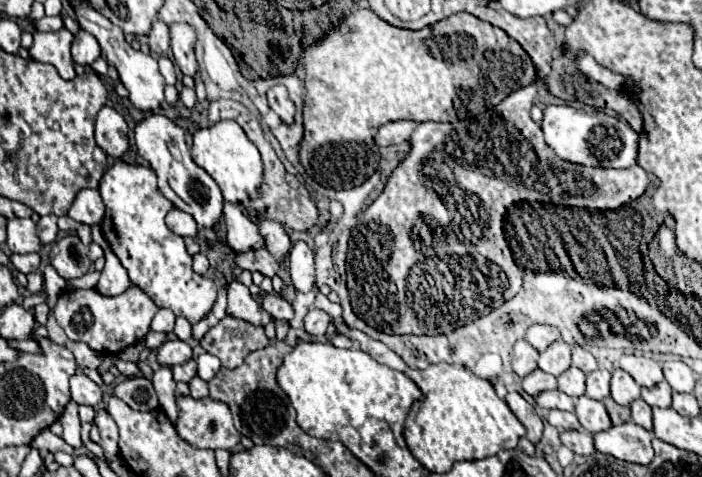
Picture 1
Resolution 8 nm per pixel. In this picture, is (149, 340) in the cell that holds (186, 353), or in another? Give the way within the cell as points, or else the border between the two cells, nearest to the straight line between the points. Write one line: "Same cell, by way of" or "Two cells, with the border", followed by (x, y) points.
Two cells, with the border (155, 352), (171, 336)

